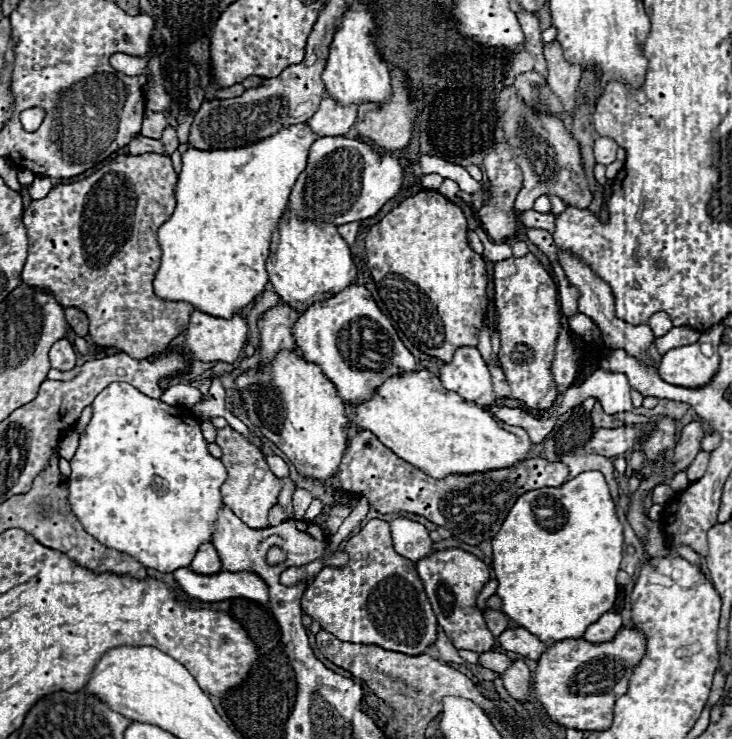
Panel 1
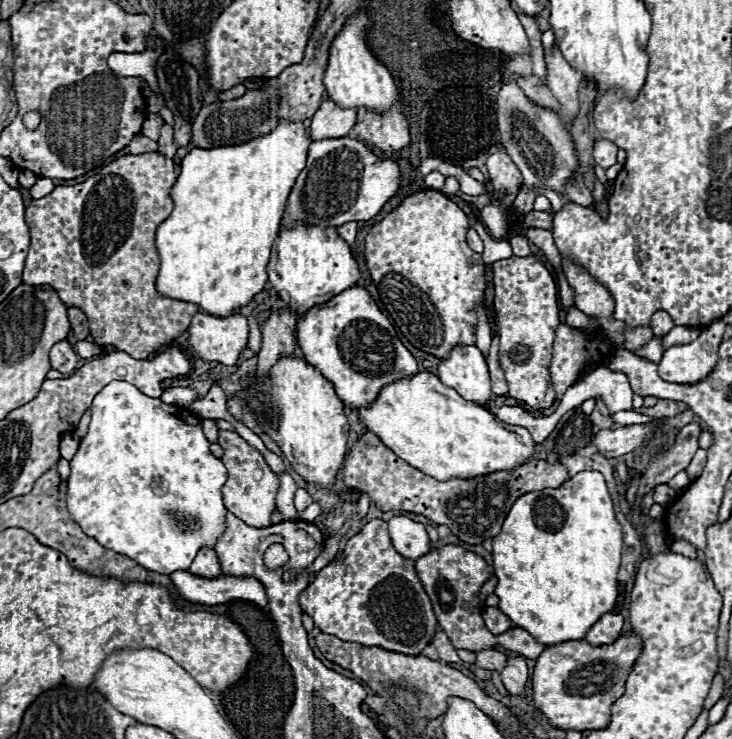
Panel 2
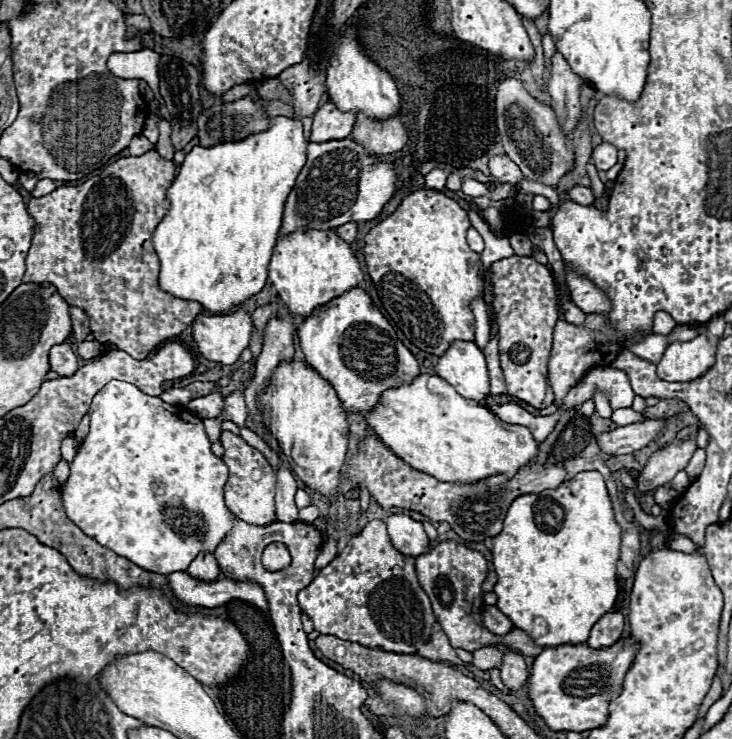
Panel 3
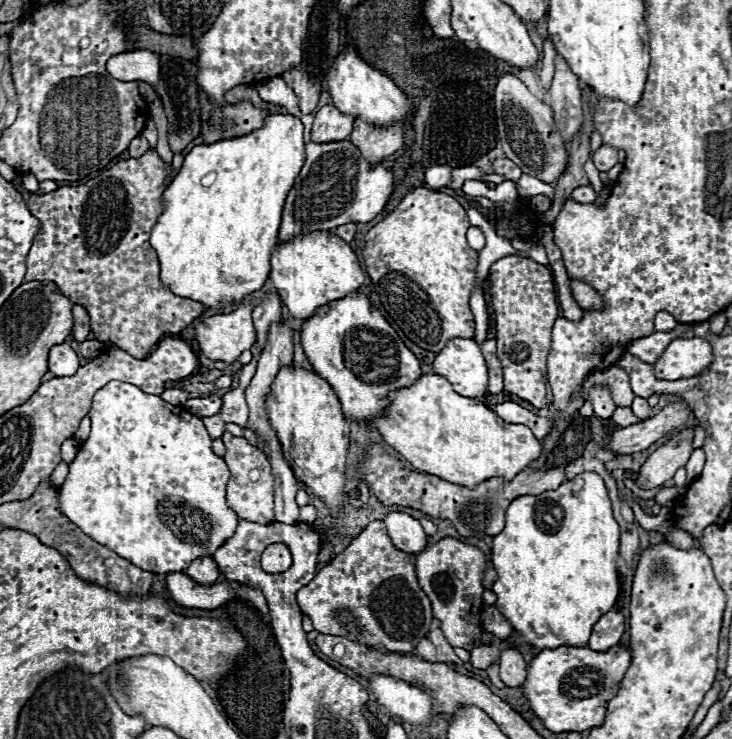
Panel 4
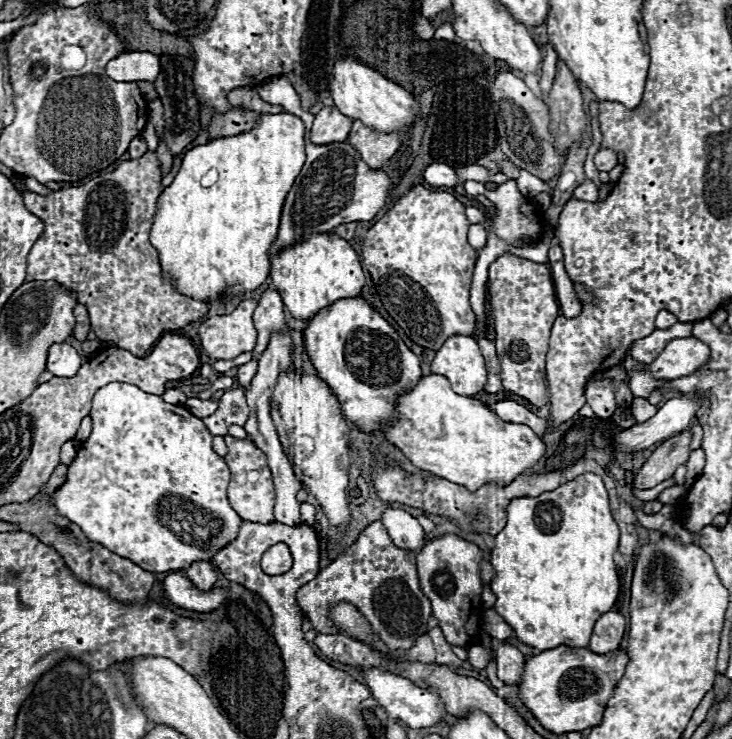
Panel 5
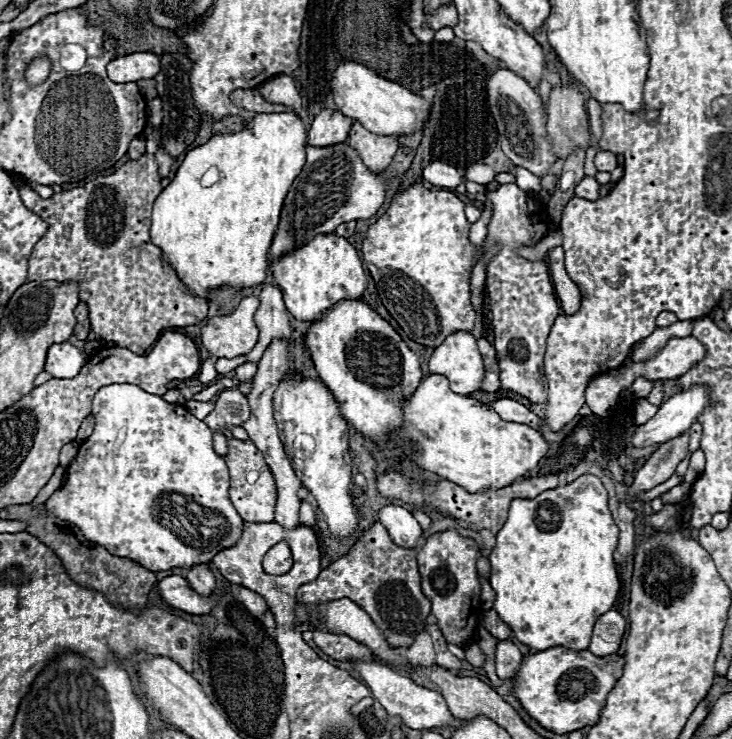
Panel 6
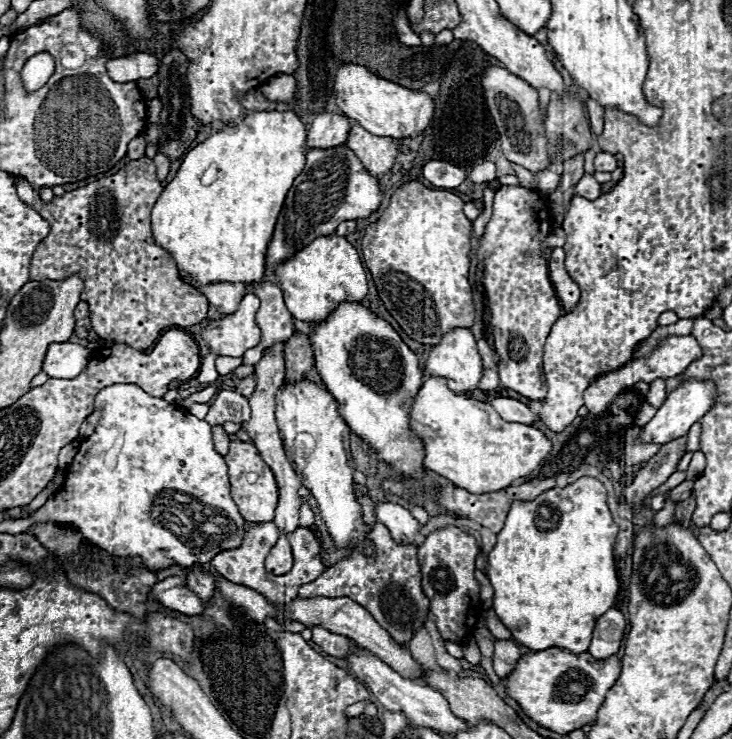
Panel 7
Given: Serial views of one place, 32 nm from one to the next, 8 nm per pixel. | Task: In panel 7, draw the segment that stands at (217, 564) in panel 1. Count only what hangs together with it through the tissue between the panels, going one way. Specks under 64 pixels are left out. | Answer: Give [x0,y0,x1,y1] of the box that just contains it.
[186,568,216,602]

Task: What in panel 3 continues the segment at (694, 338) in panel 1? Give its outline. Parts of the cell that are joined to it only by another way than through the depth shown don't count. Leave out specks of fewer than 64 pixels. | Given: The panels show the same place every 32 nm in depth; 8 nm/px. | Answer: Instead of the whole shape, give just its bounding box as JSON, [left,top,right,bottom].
[668,326,698,344]

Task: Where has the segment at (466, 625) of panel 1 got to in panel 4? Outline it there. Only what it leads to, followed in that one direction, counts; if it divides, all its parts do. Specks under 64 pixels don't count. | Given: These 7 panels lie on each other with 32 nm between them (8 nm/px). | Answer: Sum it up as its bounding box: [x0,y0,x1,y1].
[416,538,498,650]

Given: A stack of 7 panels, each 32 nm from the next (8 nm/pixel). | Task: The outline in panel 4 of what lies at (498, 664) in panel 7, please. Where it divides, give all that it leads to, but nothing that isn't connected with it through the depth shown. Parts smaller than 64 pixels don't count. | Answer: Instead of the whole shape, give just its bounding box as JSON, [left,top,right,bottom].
[500,648,526,688]

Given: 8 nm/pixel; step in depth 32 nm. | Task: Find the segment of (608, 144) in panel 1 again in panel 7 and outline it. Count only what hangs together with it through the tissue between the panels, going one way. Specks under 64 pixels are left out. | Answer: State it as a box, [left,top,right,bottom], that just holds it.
[594,152,616,172]

